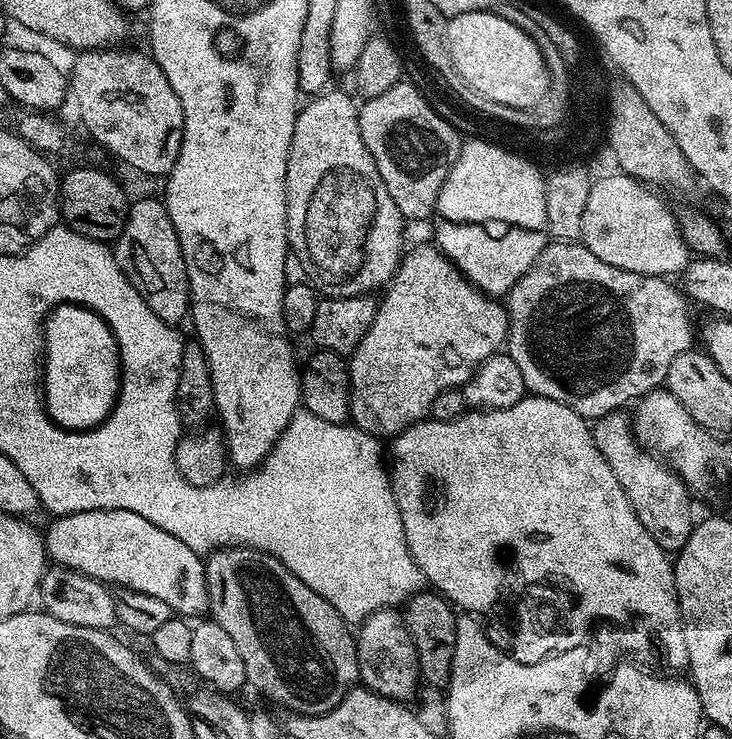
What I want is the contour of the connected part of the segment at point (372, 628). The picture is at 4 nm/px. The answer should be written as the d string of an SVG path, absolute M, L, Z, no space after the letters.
M391 608L370 614L359 625L355 637L358 670L363 687L391 700L411 701L417 695L418 685L421 683L420 667L412 636L404 625L403 615Z

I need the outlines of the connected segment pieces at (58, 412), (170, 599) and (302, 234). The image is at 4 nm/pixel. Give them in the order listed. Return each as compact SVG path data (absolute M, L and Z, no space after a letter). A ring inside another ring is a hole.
M58 304L42 324L46 363L42 368L44 403L55 424L87 430L112 413L120 394L120 348L106 321L82 304Z
M103 508L57 516L51 522L53 524L49 526L48 532L43 533L44 551L47 559L51 563L53 560L61 569L80 573L107 586L117 584L117 589L120 590L141 592L150 598L162 598L162 602L166 602L166 606L170 606L173 613L184 618L200 618L208 612L205 561L201 553L190 550L186 542L178 542L174 534L166 534L166 530L154 526L154 522L146 522L142 514L134 514L134 510Z
M325 91L317 95L308 105L296 113L294 122L294 134L288 151L288 165L286 166L286 202L288 203L288 246L293 257L300 259L300 264L309 272L311 283L325 297L329 296L362 296L375 293L375 288L383 289L395 276L400 267L402 253L405 251L404 227L406 221L398 206L394 206L394 198L390 198L390 190L386 190L386 182L382 182L382 174L378 174L378 166L374 166L374 158L370 150L366 150L366 142L362 142L362 130L360 129L360 110L357 101L352 101L344 92Z

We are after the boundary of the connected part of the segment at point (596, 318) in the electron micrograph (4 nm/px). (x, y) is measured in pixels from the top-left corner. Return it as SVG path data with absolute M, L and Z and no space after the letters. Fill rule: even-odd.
M550 242L542 250L542 254L530 266L530 270L522 279L506 294L506 307L508 309L508 338L506 341L507 355L518 362L518 370L522 370L525 389L531 395L545 396L554 402L562 402L570 406L585 418L595 418L605 416L611 412L623 409L624 404L631 405L639 401L641 396L648 392L657 391L667 381L670 362L678 358L678 354L689 351L693 347L692 336L694 340L694 328L692 332L692 322L688 318L689 301L685 293L678 290L670 284L665 277L647 276L646 274L631 273L630 270L619 269L616 266L610 266L607 262L602 262L596 258L590 250L580 242Z

